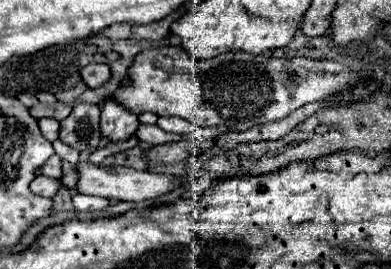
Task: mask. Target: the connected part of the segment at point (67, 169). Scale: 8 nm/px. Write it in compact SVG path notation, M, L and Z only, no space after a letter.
M62 161L62 170L63 176L61 181L63 184L72 191L72 193L76 193L76 183L78 180L77 174L74 168L66 161Z

